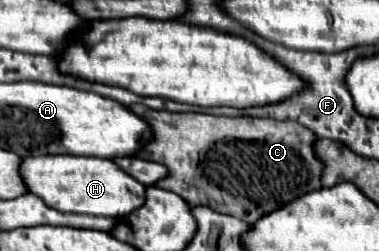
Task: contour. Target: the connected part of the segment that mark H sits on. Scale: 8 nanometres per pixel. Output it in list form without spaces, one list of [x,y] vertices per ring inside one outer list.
[[[42,155],[26,157],[20,169],[28,189],[44,199],[46,205],[64,213],[84,213],[120,219],[144,203],[146,185],[128,177],[112,159],[72,157],[72,155]]]

